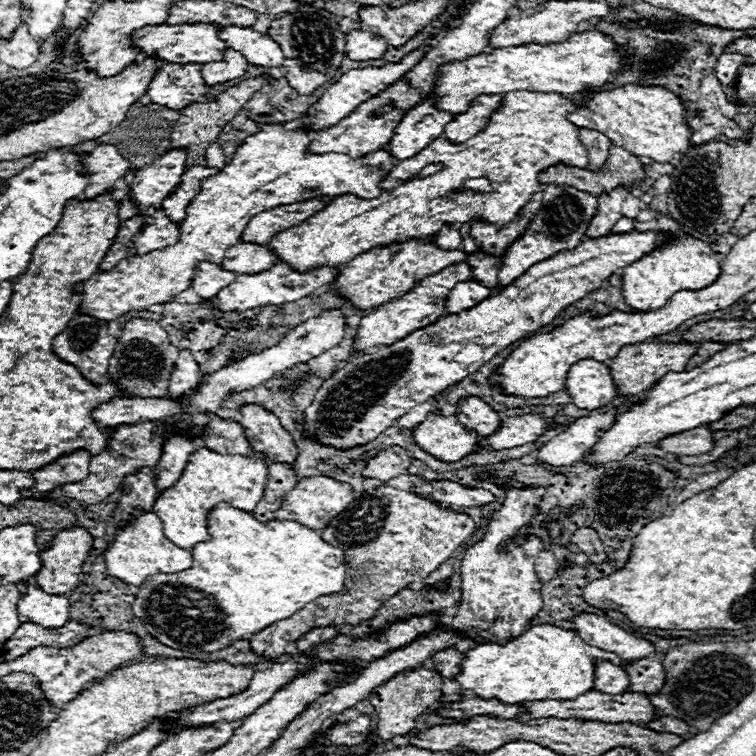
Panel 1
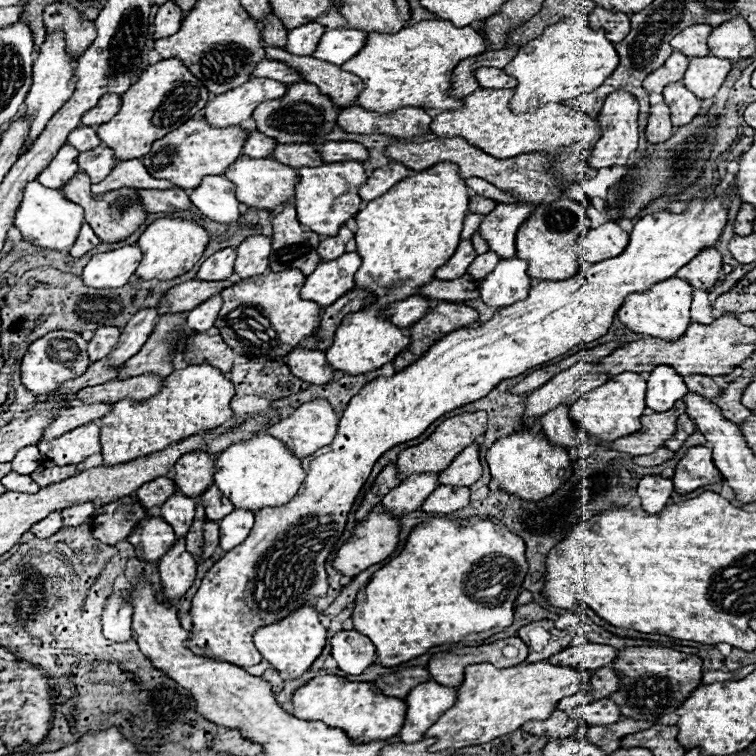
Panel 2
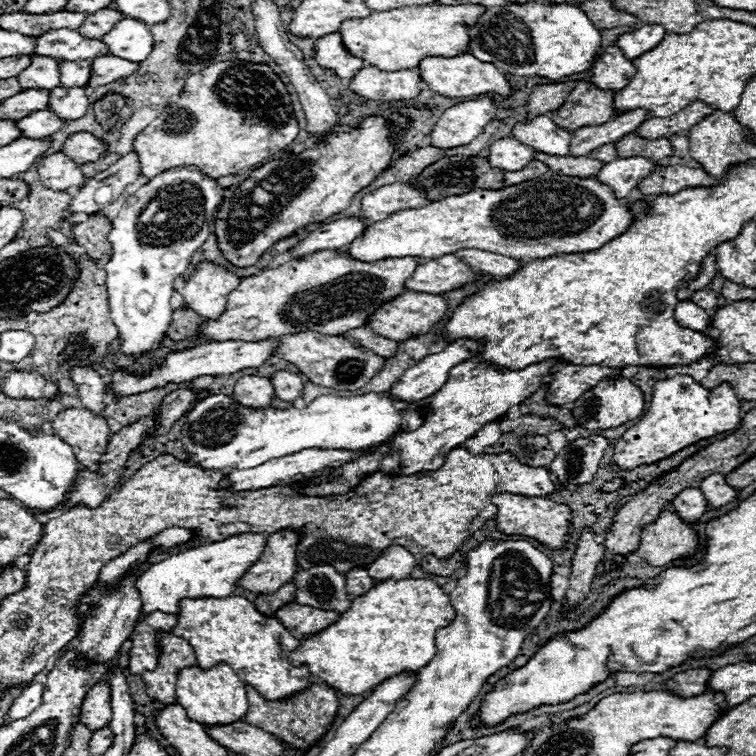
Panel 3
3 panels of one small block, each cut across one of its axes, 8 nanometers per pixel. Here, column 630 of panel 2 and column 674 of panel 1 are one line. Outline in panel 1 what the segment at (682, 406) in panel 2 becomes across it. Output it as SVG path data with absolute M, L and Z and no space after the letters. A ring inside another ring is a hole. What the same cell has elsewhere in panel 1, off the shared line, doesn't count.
M704 424L686 432L680 432L676 436L666 436L656 444L660 450L676 454L676 456L694 456L704 454L708 448L712 448L712 430Z

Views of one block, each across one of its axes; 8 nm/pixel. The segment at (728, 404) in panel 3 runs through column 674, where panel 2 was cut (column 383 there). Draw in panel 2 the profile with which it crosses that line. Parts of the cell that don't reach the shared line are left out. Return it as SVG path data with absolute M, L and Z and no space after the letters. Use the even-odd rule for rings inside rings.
M728 196L712 200L692 200L684 214L660 212L654 216L644 216L634 224L630 242L620 256L590 264L586 270L576 272L576 276L568 280L536 282L534 286L530 286L526 300L518 300L512 306L500 308L484 324L474 324L448 332L438 342L434 342L432 348L426 350L426 354L422 354L404 370L396 372L390 378L378 376L368 382L344 410L344 416L338 422L338 434L332 444L316 450L302 460L306 478L300 484L298 494L284 506L258 510L248 538L238 548L224 554L224 558L206 572L202 586L192 598L192 630L186 646L198 656L206 656L218 662L230 662L240 668L250 668L258 664L262 660L262 654L254 646L254 632L264 624L286 618L296 608L310 604L316 596L322 596L328 590L324 562L336 548L336 542L340 540L344 524L348 520L348 512L360 488L368 480L374 462L386 450L398 446L400 442L418 438L434 420L438 420L446 412L484 398L502 380L520 376L528 368L548 362L578 344L592 342L604 336L614 320L614 314L628 294L644 292L650 286L676 276L676 272L686 266L700 250L718 242L720 232L726 224L728 204Z

